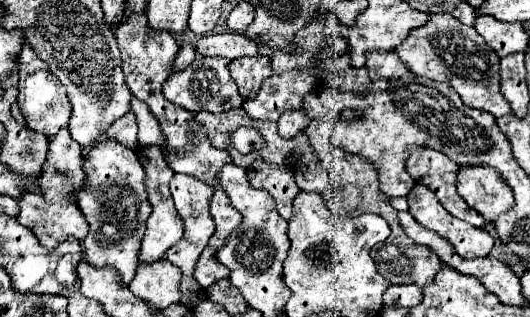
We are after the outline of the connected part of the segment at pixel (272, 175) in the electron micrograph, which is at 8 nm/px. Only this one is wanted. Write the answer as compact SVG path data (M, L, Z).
M256 159L248 169L248 181L256 189L266 189L274 201L280 217L292 217L292 201L300 193L292 169L286 165L270 165L262 159Z

